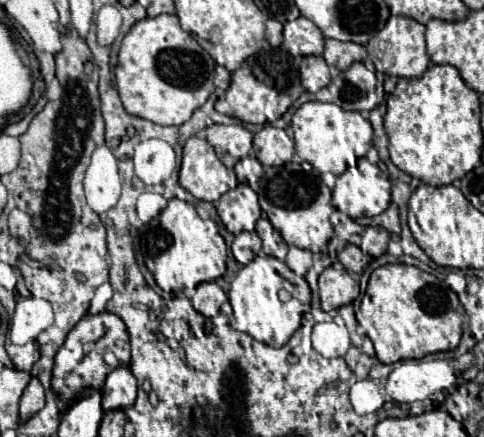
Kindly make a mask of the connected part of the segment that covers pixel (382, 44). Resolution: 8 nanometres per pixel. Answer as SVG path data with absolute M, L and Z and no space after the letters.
M391 16L383 30L379 30L367 44L368 55L381 66L381 72L397 78L419 78L427 66L429 56L425 50L425 26L407 16Z

